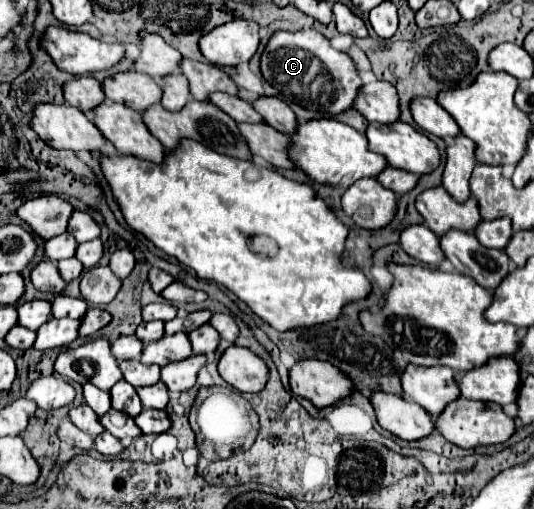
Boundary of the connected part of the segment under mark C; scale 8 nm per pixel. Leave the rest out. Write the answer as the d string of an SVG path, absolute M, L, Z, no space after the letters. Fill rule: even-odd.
M315 29L275 33L261 57L261 71L263 77L281 93L281 97L323 115L339 115L351 109L363 85L353 59L347 53L333 49Z

